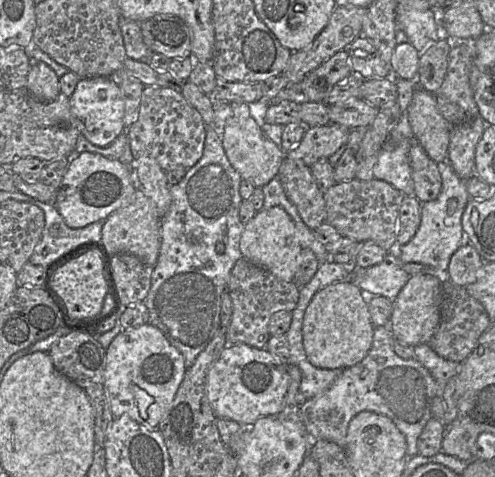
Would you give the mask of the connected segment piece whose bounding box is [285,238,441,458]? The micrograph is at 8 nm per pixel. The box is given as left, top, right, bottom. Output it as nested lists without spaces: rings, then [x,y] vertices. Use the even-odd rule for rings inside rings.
[[[309,239],[305,248],[312,250],[319,261],[319,268],[311,281],[300,287],[299,300],[292,311],[291,325],[285,333],[290,347],[289,363],[301,370],[300,392],[308,399],[300,407],[301,421],[311,440],[329,440],[345,448],[350,420],[359,412],[372,411],[390,418],[404,434],[408,458],[418,454],[418,438],[432,418],[432,400],[441,395],[441,386],[429,370],[416,358],[403,359],[394,349],[394,334],[390,321],[375,327],[372,346],[367,355],[357,364],[344,369],[323,369],[311,364],[303,346],[302,325],[305,310],[312,298],[321,289],[339,281],[351,281],[351,264],[333,261],[325,246],[317,239]]]

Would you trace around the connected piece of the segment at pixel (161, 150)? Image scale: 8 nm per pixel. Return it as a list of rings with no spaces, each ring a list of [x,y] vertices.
[[[145,86],[137,119],[127,129],[134,160],[148,156],[164,171],[178,166],[189,169],[204,152],[206,127],[202,116],[181,92],[169,87]]]

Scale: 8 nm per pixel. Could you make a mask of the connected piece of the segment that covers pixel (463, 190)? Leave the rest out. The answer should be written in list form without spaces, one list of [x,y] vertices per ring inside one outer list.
[[[449,162],[438,164],[442,176],[441,191],[436,199],[422,203],[421,222],[417,232],[409,242],[397,246],[396,253],[402,263],[421,263],[434,269],[435,274],[446,274],[451,256],[465,242],[462,216],[470,195],[467,182],[455,173]]]

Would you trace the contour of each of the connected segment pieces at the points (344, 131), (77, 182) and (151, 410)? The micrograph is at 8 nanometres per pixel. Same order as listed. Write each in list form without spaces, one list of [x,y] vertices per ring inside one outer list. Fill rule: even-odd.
[[[337,123],[306,127],[301,142],[287,152],[286,156],[293,160],[301,160],[311,167],[320,159],[328,159],[341,146],[346,145],[351,130]]]
[[[88,151],[75,156],[69,155],[69,159],[62,182],[56,190],[55,205],[71,228],[83,228],[93,222],[104,221],[112,212],[125,205],[137,188],[133,170],[118,159]]]
[[[146,323],[122,330],[112,340],[105,355],[104,381],[113,416],[117,418],[127,414],[133,420],[149,428],[158,428],[175,397],[186,370],[182,353],[156,326]],[[132,384],[145,390],[154,398],[153,403],[145,411],[139,410],[136,393],[131,388]]]

